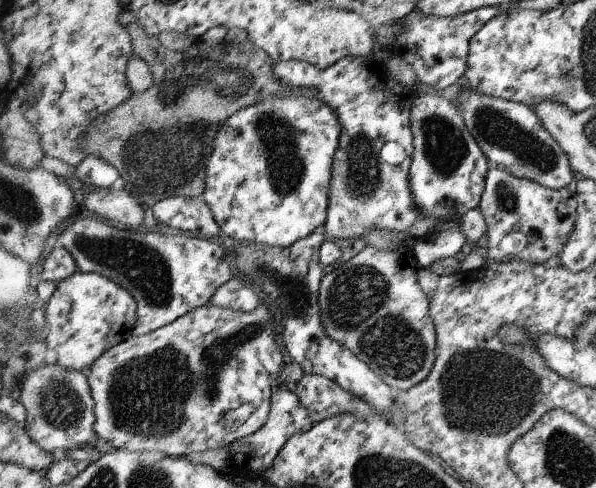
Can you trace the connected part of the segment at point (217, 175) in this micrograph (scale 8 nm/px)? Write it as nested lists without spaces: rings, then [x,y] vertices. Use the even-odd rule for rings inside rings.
[[[294,95],[267,98],[232,115],[216,139],[208,167],[207,191],[202,195],[214,210],[223,233],[238,242],[287,247],[323,227],[341,134],[342,125],[335,109],[318,98]]]

